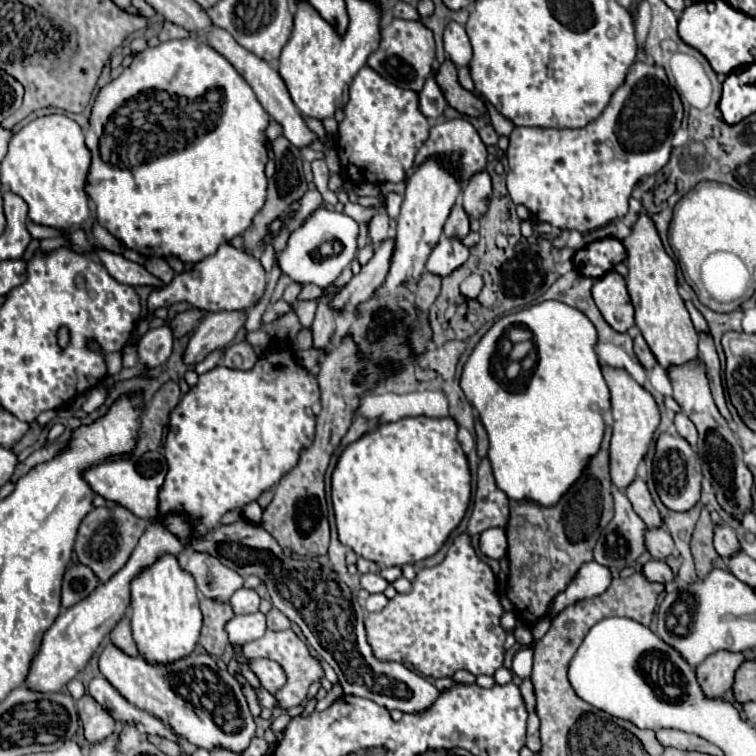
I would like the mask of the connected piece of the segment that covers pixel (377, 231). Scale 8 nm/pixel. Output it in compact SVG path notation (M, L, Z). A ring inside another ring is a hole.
M386 213L376 215L376 217L370 221L368 229L370 229L370 239L372 239L374 243L384 241L384 239L388 237L388 215L386 215Z

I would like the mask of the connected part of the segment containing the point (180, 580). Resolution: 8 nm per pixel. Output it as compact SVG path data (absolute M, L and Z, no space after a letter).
M164 555L132 581L132 635L146 663L166 665L188 657L200 637L202 613L190 573L182 571L176 557Z

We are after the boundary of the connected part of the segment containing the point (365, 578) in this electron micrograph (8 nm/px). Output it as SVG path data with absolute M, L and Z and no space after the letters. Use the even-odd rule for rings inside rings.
M364 573L364 575L360 575L360 585L368 593L382 593L388 587L388 581L384 577L380 577L378 573Z

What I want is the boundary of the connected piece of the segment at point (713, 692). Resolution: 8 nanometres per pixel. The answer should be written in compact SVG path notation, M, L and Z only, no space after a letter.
M718 651L712 653L702 665L698 665L696 677L704 695L708 699L718 699L726 691L730 691L734 683L734 673L742 661L744 661L742 653Z

